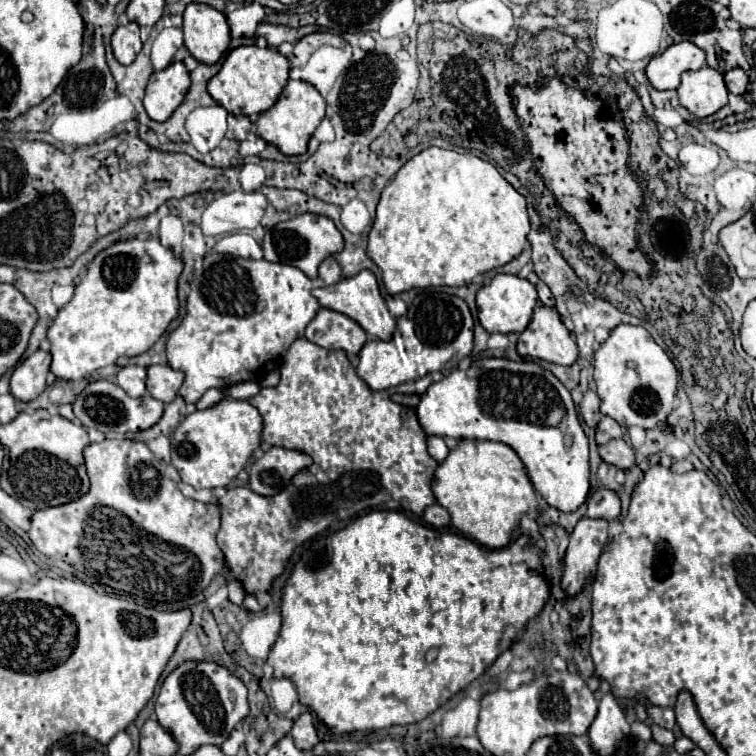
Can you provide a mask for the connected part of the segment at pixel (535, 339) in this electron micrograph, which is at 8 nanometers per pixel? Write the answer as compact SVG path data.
M541 305L535 309L527 329L519 335L517 353L521 357L557 365L573 365L577 359L577 345L563 325L557 309Z

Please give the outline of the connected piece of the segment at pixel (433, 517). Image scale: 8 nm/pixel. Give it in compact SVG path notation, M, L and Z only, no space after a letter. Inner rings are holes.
M431 505L431 507L427 507L427 509L425 509L425 515L423 515L423 521L425 521L427 525L439 527L439 529L441 529L441 527L447 527L447 525L451 523L447 509L443 509L441 505Z

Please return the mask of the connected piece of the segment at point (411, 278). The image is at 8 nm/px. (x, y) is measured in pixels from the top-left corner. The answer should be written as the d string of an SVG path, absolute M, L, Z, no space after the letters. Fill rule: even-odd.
M429 147L409 159L399 169L395 181L383 189L377 205L377 221L373 221L369 231L367 255L383 271L383 283L389 295L441 285L463 287L477 275L515 259L523 251L529 229L525 197L519 195L491 163L471 153Z

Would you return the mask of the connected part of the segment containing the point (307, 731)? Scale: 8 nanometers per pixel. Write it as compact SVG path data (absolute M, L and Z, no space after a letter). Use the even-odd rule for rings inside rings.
M303 713L299 719L295 719L293 729L291 729L291 737L299 749L311 749L319 743L317 731L313 727L313 719L309 713Z

